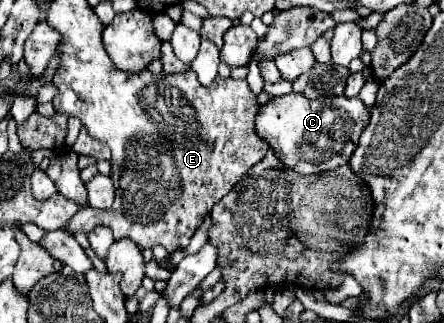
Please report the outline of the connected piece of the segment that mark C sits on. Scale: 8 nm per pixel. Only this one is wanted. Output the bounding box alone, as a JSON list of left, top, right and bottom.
[255,94,369,174]

